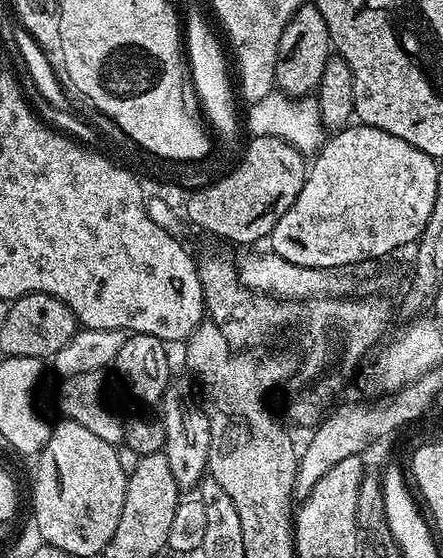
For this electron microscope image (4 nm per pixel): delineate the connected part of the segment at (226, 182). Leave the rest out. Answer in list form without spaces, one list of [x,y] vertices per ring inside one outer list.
[[[254,136],[251,139],[251,144],[247,146],[246,153],[242,156],[242,161],[238,165],[231,167],[225,174],[220,175],[217,180],[201,187],[197,190],[191,191],[190,197],[186,200],[186,216],[198,228],[203,228],[206,232],[211,232],[214,236],[219,236],[222,240],[231,240],[234,244],[250,244],[246,246],[254,246],[257,240],[265,241],[269,237],[270,231],[276,226],[276,222],[280,222],[280,218],[288,210],[288,206],[292,206],[292,202],[296,202],[296,194],[300,194],[300,190],[306,181],[306,174],[308,171],[308,160],[303,153],[299,152],[297,148],[293,148],[287,140],[281,140],[275,136]]]

